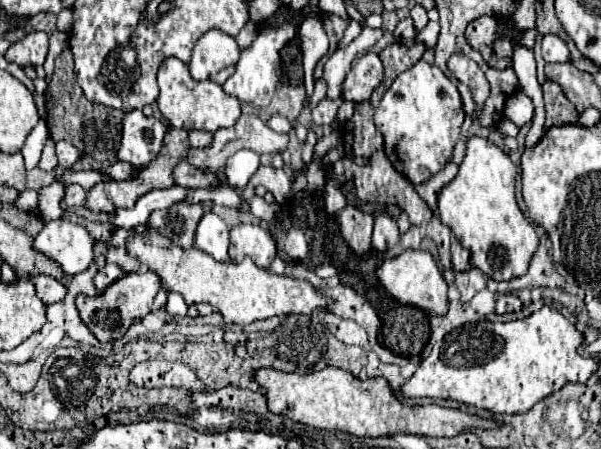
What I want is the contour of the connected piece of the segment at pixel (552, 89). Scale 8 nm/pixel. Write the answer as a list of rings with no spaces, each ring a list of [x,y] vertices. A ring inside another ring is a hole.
[[[555,82],[543,84],[543,96],[545,96],[545,110],[547,110],[547,120],[545,120],[544,127],[547,130],[553,126],[577,124],[579,112],[573,108],[573,104],[569,104],[563,90]]]

